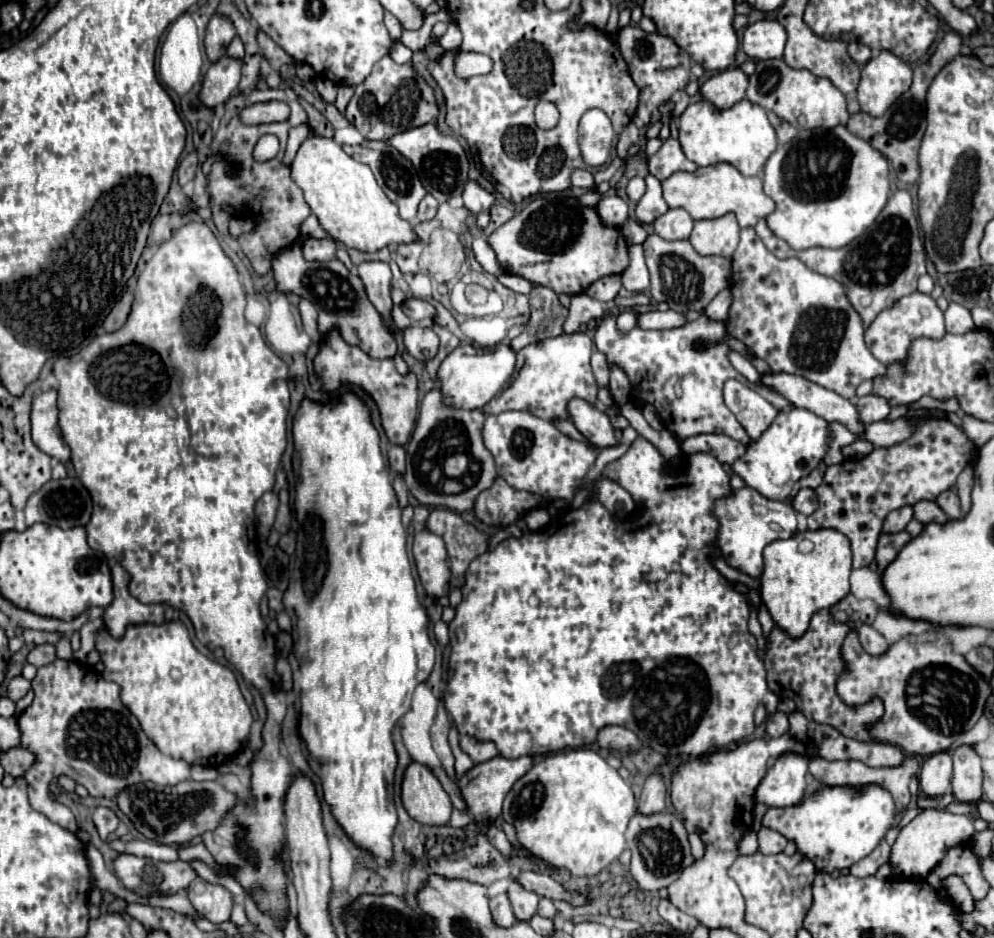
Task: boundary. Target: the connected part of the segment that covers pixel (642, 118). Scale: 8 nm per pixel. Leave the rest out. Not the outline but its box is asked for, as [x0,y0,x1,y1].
[619,25,691,129]

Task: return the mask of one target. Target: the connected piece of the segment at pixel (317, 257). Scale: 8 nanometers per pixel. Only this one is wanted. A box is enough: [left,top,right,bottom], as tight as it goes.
[303,239,335,261]

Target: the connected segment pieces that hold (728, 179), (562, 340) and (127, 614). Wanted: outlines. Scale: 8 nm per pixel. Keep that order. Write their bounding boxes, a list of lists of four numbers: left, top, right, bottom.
[[663,163,775,227],[485,331,597,421],[105,563,163,637]]

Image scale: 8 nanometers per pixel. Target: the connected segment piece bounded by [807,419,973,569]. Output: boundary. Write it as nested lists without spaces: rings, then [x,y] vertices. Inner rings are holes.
[[[929,419],[909,439],[897,445],[877,447],[867,459],[827,467],[823,483],[815,489],[819,507],[807,517],[809,531],[837,529],[851,541],[853,569],[869,567],[885,515],[923,499],[935,501],[939,493],[955,487],[959,473],[971,463],[971,457],[969,439],[957,425],[949,419]]]

